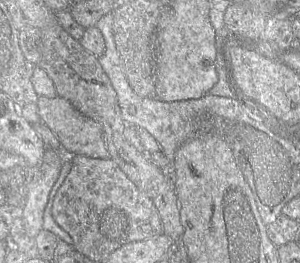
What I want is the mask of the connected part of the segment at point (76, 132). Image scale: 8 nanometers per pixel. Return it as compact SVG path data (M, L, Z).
M58 95L54 98L38 96L37 104L41 121L57 136L63 153L69 156L79 154L101 159L110 157L105 146L101 125L80 113L68 100Z

